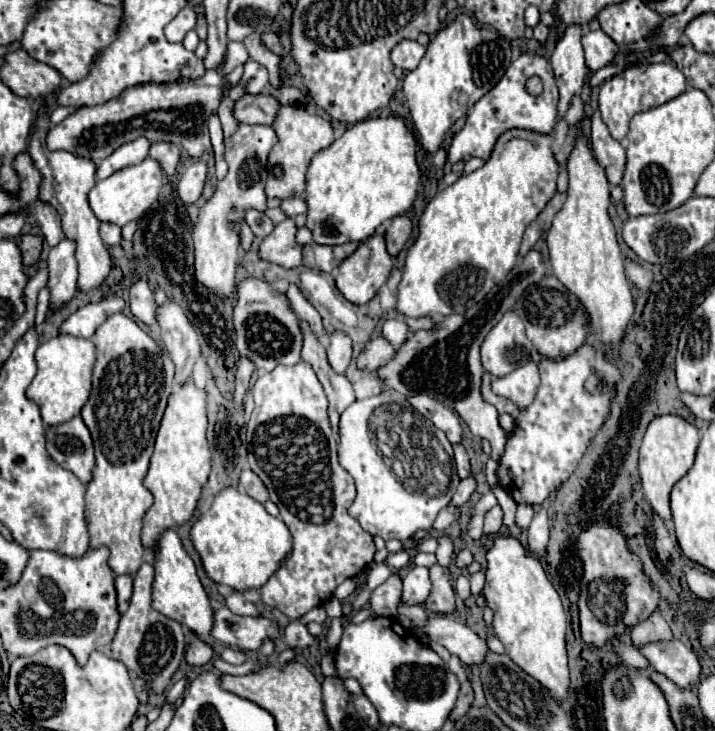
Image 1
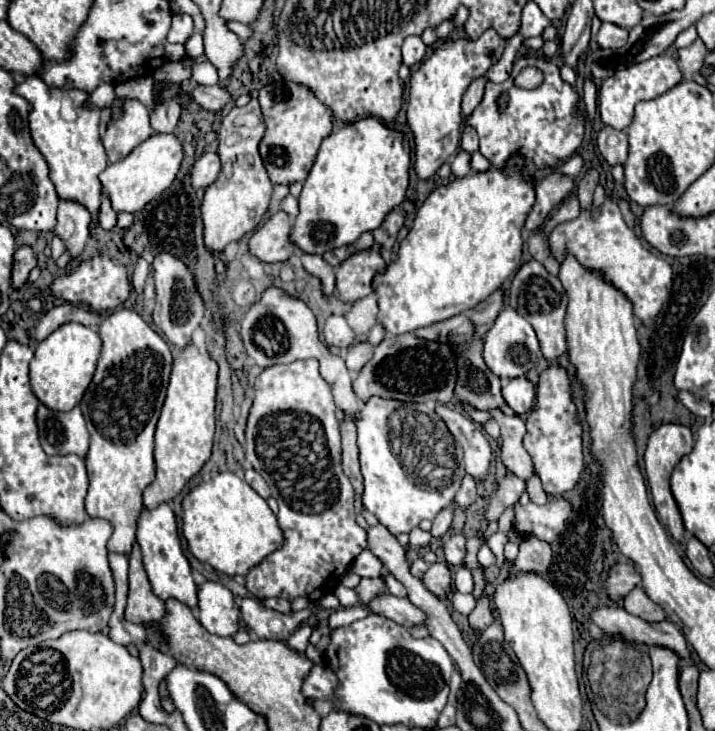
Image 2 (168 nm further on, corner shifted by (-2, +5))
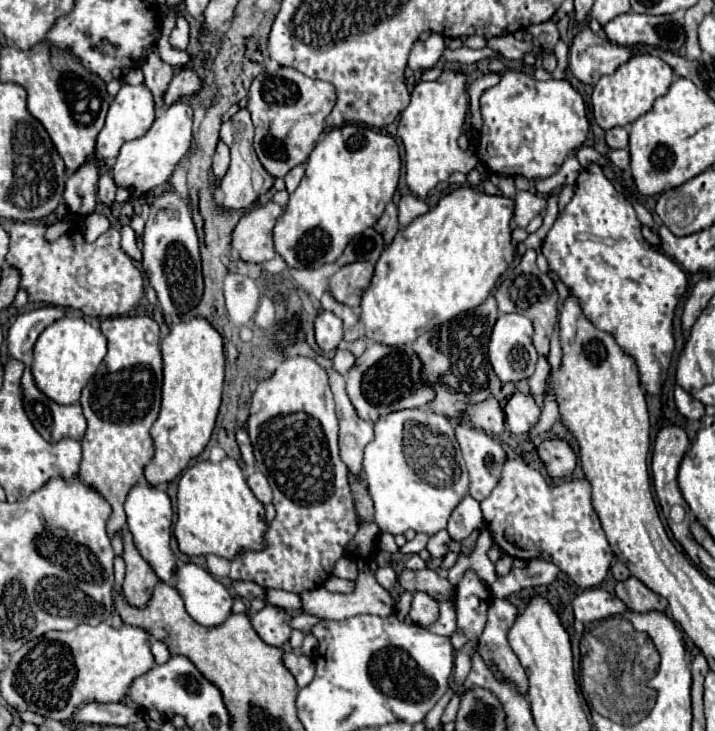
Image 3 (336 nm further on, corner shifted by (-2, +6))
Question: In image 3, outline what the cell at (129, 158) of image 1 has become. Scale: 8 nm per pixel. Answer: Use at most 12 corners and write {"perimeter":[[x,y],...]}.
{"perimeter":[[123,84],[109,106],[95,152],[115,160],[155,120],[145,84]]}

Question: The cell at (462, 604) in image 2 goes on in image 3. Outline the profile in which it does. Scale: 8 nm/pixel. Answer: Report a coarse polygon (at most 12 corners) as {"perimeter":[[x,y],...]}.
{"perimeter":[[495,600],[479,654],[527,692],[525,668],[507,642],[519,608]]}

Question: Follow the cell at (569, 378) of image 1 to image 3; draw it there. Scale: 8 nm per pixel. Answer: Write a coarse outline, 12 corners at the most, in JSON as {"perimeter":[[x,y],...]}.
{"perimeter":[[561,440],[543,442],[539,458],[553,478],[571,474],[577,462]]}

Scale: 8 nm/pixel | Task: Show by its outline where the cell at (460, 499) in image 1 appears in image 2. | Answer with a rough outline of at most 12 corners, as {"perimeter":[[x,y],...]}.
{"perimeter":[[455,501],[435,517],[431,535],[443,537],[447,533]]}

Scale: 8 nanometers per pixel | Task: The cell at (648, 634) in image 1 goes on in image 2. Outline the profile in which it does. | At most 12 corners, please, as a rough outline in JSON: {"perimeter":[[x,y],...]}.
{"perimeter":[[641,587],[623,599],[631,615],[665,621],[663,609]]}

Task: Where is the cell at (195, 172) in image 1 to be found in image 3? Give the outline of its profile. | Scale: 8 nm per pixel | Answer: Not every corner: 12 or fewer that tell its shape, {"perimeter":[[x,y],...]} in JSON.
{"perimeter":[[219,140],[213,174],[223,178],[229,168],[229,146]]}

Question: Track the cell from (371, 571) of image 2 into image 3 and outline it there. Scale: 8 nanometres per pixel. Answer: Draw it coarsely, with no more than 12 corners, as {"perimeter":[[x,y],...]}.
{"perimeter":[[359,560],[347,594],[301,592],[301,612],[345,620],[393,614],[391,596],[375,582],[377,562]]}

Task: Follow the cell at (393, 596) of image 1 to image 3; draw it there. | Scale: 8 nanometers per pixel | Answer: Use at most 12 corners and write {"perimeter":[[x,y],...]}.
{"perimeter":[[329,576],[323,582],[323,588],[329,592],[347,592],[355,584]]}

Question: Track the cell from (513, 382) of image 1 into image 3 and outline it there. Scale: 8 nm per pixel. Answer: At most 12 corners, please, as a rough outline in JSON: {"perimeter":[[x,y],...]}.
{"perimeter":[[529,394],[507,402],[507,426],[527,436],[539,422],[541,410]]}

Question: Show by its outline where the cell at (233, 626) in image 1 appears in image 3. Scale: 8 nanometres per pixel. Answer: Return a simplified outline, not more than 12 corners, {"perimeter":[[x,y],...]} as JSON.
{"perimeter":[[193,562],[175,568],[175,588],[189,616],[217,626],[233,596]]}

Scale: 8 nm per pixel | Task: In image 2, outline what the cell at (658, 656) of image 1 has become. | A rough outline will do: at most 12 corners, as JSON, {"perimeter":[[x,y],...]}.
{"perimeter":[[617,605],[591,619],[629,643],[671,649],[689,659],[685,637],[671,621],[647,623]]}

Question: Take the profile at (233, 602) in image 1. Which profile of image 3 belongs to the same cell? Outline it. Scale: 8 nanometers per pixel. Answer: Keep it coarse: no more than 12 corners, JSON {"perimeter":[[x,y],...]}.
{"perimeter":[[267,604],[251,618],[265,644],[281,648],[291,634],[283,608]]}

